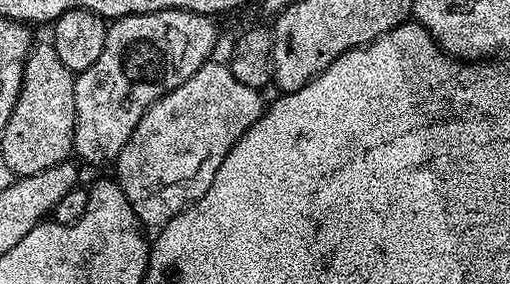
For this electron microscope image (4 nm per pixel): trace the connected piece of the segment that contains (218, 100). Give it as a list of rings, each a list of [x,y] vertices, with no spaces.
[[[208,61],[184,85],[172,89],[163,99],[157,99],[146,110],[144,117],[136,125],[132,137],[120,149],[116,166],[116,181],[124,189],[124,197],[128,197],[128,205],[138,215],[138,220],[147,228],[161,229],[172,217],[176,217],[186,207],[193,205],[204,193],[208,193],[208,185],[212,185],[212,177],[216,169],[228,157],[232,145],[244,132],[262,116],[264,100],[259,88],[244,85],[230,72],[225,62]]]

